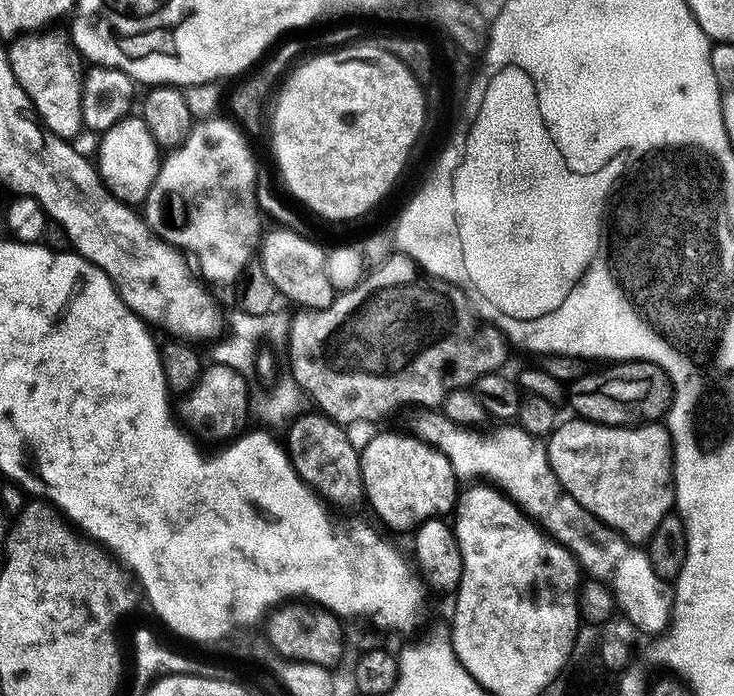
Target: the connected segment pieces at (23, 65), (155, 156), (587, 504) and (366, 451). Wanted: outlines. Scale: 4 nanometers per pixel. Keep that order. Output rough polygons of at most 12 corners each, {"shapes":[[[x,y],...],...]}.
{"shapes":[[[67,33],[17,37],[8,61],[45,128],[83,131],[84,59]],[[139,115],[99,137],[104,185],[123,204],[143,205],[162,149]],[[660,422],[557,423],[558,482],[631,544],[676,502]],[[405,432],[362,444],[362,496],[390,527],[455,509],[437,448]]]}

